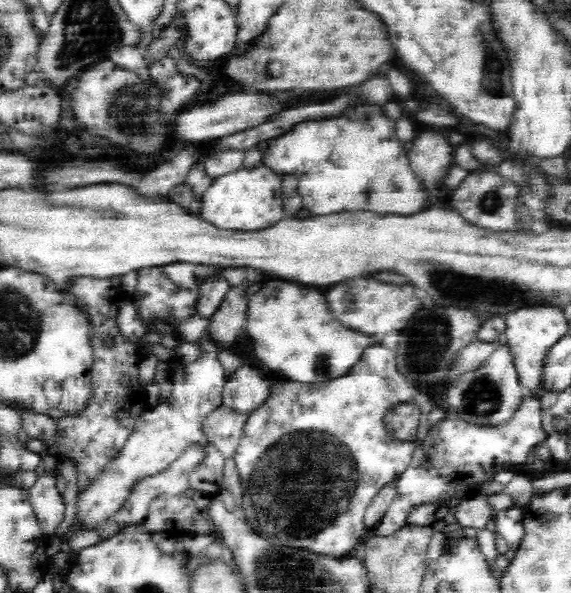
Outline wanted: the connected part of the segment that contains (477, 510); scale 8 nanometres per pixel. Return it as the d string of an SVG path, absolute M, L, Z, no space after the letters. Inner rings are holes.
M473 492L467 498L463 499L455 507L455 516L457 523L465 527L474 527L475 529L485 528L487 522L491 520L494 511L486 504L486 497L482 492Z

